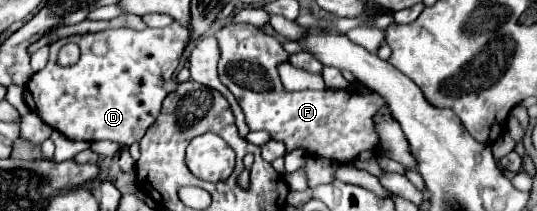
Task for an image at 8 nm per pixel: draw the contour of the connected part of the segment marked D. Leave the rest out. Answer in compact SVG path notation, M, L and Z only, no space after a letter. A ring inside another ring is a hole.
M173 22L165 28L145 28L143 32L129 30L129 28L117 28L117 30L105 30L97 34L75 34L63 40L57 40L51 44L51 56L43 70L31 76L27 84L27 104L33 114L37 114L45 124L49 124L53 130L59 130L71 140L111 140L121 144L135 144L143 138L145 130L155 122L161 102L167 96L163 84L173 78L183 50L189 44L189 32ZM67 42L75 42L81 48L81 58L73 66L61 66L57 64L57 52Z

